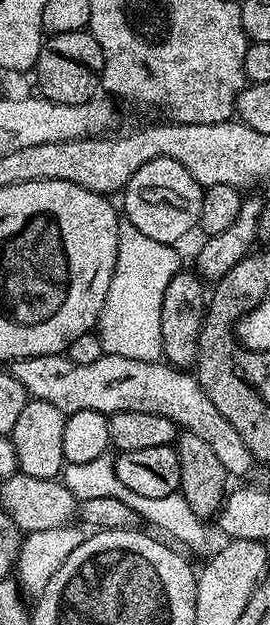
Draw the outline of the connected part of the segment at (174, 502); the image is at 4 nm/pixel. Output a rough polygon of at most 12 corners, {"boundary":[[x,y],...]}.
{"boundary":[[111,456],[67,464],[77,500],[112,498],[207,559],[228,547],[226,531],[194,515],[178,491],[136,495]]}

